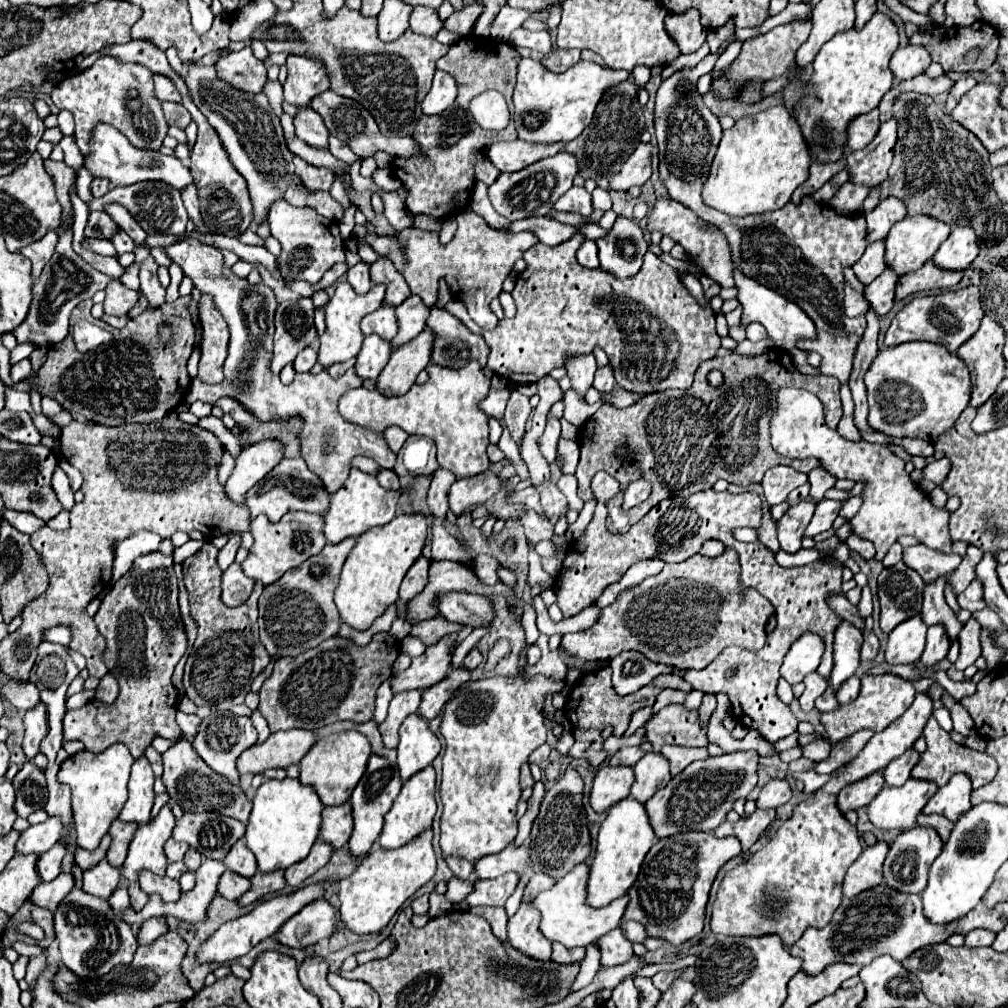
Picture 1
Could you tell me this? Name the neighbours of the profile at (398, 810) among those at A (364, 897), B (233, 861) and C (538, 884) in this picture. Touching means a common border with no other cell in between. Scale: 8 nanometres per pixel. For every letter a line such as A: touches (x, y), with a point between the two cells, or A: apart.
A: touches (408, 842)
B: apart
C: apart

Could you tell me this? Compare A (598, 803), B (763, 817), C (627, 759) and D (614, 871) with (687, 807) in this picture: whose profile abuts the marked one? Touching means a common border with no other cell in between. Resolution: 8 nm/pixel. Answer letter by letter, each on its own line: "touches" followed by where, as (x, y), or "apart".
A: apart
B: touches (719, 823)
C: apart
D: touches (650, 821)

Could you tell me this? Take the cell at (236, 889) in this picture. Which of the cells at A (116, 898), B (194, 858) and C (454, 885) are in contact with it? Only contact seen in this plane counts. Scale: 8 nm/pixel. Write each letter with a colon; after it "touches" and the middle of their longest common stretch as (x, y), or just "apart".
A: apart
B: apart
C: apart

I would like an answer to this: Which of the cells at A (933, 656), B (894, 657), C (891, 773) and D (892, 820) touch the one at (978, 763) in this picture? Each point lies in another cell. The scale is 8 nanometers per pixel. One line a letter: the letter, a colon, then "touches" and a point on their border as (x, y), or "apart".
A: apart
B: apart
C: touches (916, 764)
D: touches (926, 779)

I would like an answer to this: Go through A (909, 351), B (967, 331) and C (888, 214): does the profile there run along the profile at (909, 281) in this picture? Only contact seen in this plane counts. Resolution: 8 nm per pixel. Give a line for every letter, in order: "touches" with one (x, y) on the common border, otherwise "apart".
A: apart
B: touches (939, 290)
C: apart

